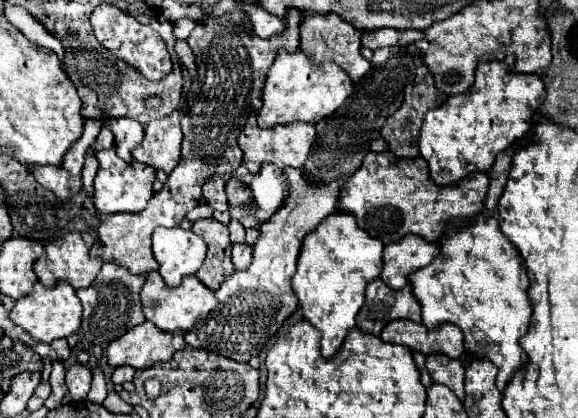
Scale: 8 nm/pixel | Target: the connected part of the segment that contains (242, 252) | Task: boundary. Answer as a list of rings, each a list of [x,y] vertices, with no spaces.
[[[236,243],[232,247],[232,261],[236,263],[236,269],[246,269],[252,263],[252,245]]]

